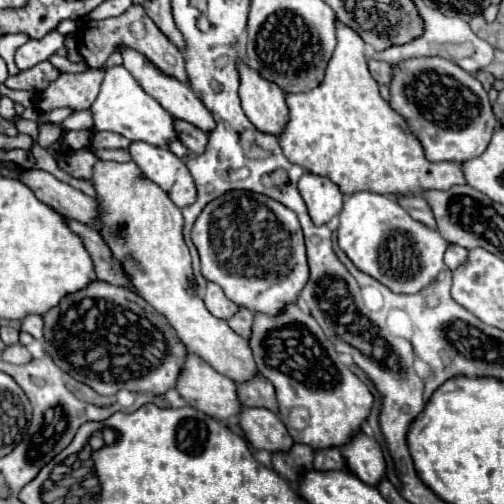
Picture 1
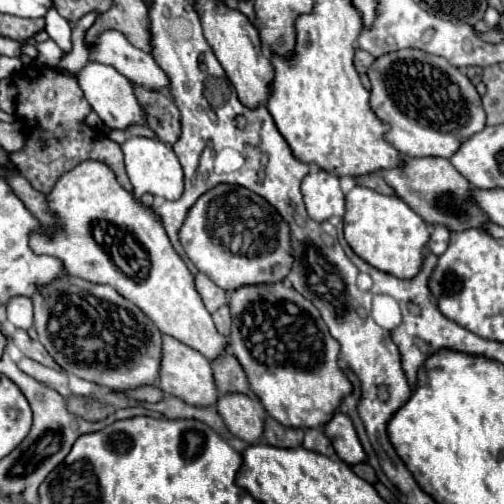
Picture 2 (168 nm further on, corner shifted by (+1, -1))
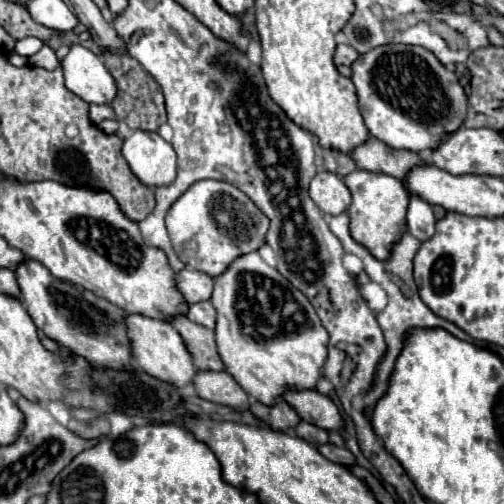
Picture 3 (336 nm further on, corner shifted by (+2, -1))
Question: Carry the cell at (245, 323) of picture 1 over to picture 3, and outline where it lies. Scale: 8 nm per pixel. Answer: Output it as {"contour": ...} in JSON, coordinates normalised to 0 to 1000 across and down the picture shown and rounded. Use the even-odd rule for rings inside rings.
{"contour":[[[413,595],[373,607],[373,627],[377,627],[381,639],[401,643],[409,651],[425,651],[429,647],[429,615],[421,611],[421,603]]]}

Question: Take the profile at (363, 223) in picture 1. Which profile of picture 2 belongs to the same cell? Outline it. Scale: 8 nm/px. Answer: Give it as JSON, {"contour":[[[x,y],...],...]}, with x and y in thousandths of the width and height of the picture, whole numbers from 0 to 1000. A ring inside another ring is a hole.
{"contour":[[[704,369],[685,397],[685,476],[700,492],[700,500],[756,540],[768,540],[796,556],[823,552],[835,536],[843,492],[855,472],[851,448],[839,440],[839,433],[827,429],[796,393],[760,389],[724,369]]]}

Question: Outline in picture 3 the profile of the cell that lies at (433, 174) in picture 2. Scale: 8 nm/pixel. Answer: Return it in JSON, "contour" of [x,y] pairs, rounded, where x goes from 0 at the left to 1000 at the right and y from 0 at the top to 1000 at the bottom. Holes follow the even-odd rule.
{"contour":[[[730,270],[726,282],[706,290],[690,310],[718,337],[762,341],[786,349],[790,357],[802,357],[802,341],[817,333],[817,325],[837,325],[829,306],[810,298],[778,298],[762,282],[746,278],[742,270]]]}

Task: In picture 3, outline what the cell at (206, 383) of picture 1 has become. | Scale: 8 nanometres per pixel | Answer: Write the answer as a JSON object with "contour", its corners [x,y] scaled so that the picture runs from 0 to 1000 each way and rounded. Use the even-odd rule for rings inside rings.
{"contour":[[[254,623],[246,631],[246,643],[250,643],[254,675],[258,675],[262,710],[266,710],[266,718],[274,718],[274,726],[286,738],[294,738],[298,746],[310,746],[313,754],[325,754],[333,762],[349,762],[353,770],[381,758],[381,746],[389,738],[389,730],[381,722],[381,706],[377,706],[365,675],[357,671],[357,663],[333,639],[294,631],[282,623]]]}

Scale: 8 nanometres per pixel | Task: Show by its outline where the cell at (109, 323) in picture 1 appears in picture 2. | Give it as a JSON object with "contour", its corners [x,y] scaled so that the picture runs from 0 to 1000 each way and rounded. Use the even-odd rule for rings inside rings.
{"contour":[[[121,548],[105,563],[81,571],[62,591],[69,611],[69,655],[77,679],[97,706],[145,746],[212,766],[220,774],[268,774],[280,766],[304,766],[315,754],[319,734],[319,655],[256,595],[248,595],[228,571],[208,563],[185,563],[149,548]]]}

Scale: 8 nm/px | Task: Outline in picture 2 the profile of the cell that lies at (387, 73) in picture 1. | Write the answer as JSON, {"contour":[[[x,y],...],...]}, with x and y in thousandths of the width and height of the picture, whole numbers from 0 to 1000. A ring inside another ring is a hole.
{"contour":[[[724,99],[704,103],[704,135],[708,135],[712,147],[728,147],[728,139],[740,123],[744,123],[744,115],[732,111],[732,103],[724,103]]]}

